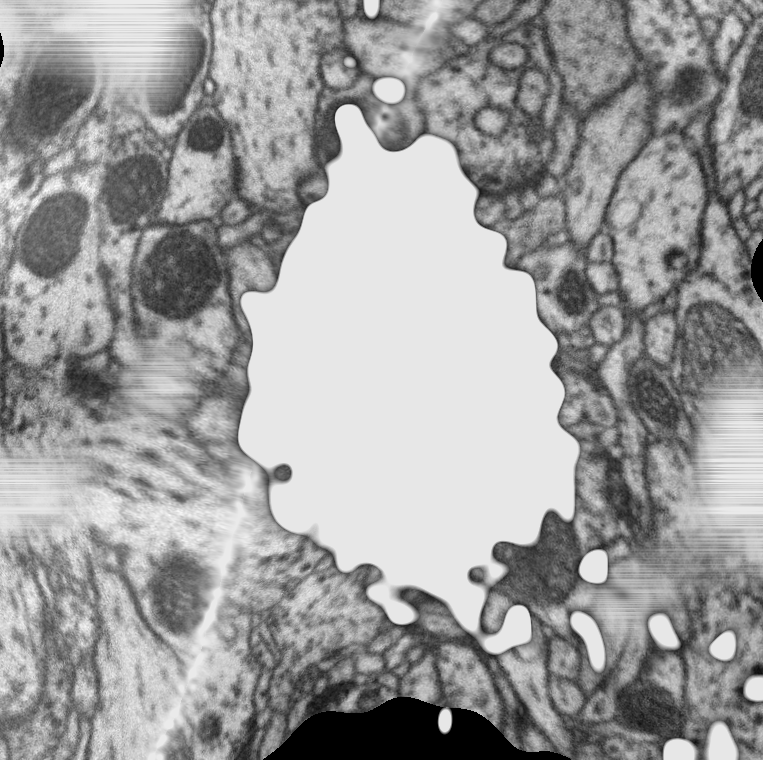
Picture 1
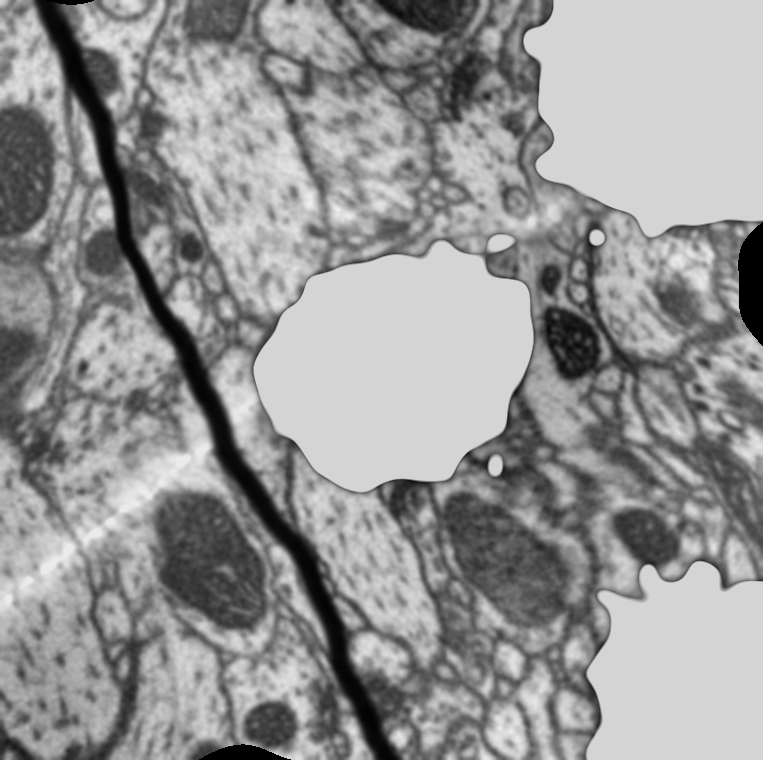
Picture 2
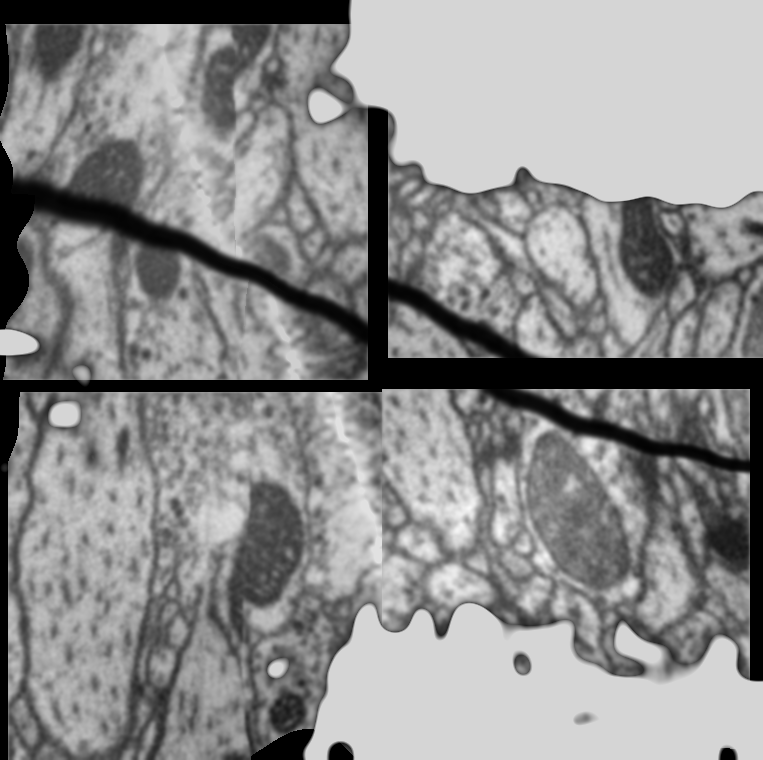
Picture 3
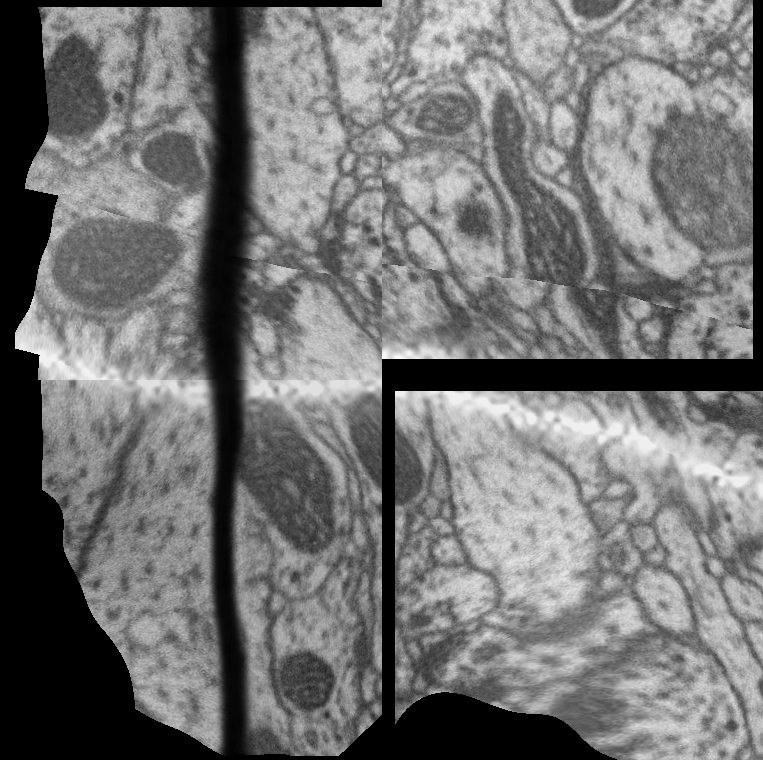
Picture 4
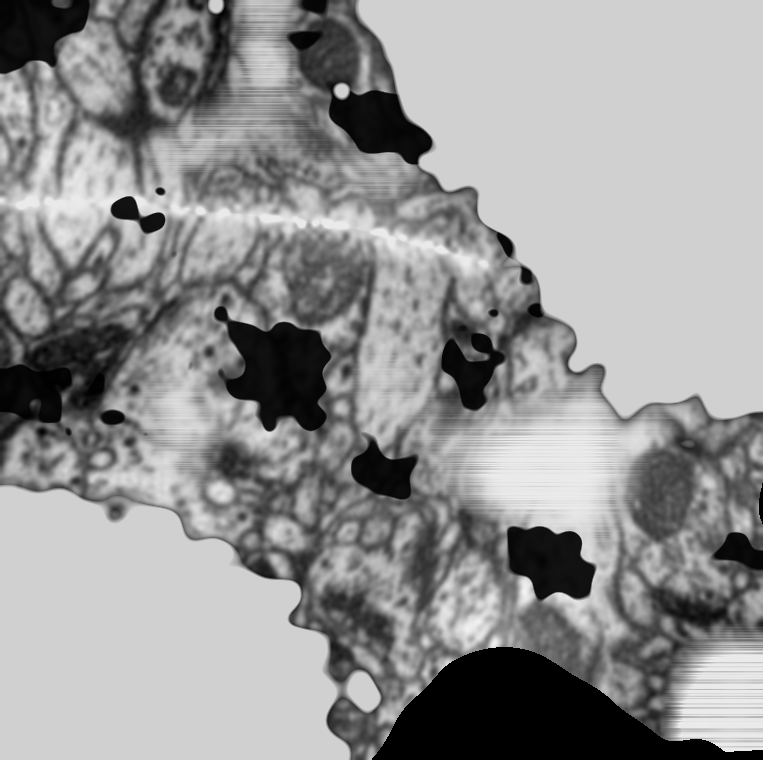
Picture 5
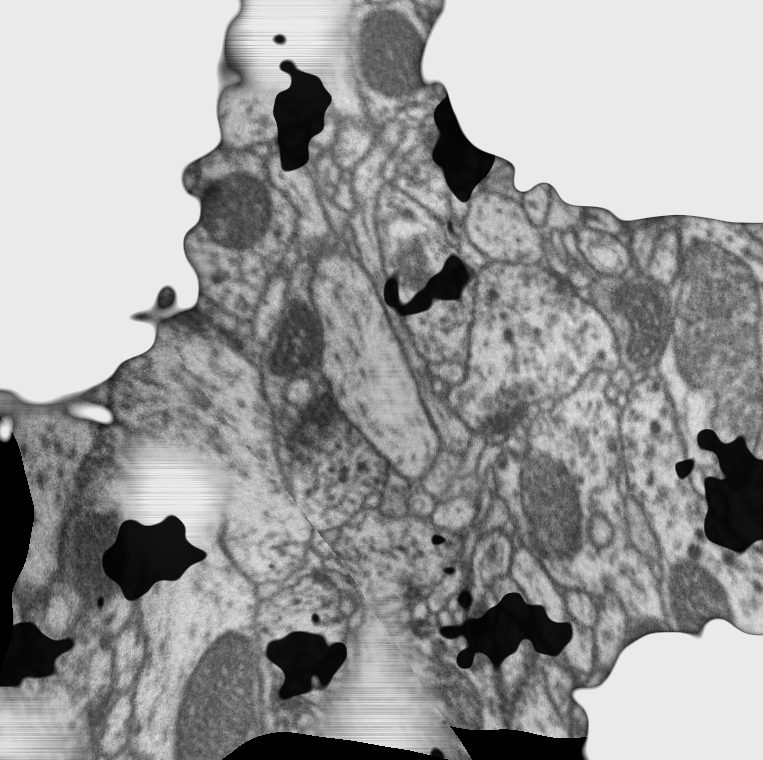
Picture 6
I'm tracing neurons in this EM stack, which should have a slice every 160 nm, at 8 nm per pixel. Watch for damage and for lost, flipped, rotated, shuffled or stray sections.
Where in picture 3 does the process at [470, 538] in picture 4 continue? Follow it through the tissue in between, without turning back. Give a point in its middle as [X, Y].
[420, 442]

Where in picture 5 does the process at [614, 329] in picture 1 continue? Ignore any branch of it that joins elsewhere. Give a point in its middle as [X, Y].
[104, 306]

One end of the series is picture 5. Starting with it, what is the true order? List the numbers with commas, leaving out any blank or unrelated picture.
5, 6, 1, 3, 2, 4

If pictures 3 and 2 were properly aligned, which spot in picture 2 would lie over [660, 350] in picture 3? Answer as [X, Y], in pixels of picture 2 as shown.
[610, 403]

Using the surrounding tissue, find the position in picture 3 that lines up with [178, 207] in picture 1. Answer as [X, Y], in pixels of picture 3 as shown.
[253, 205]

